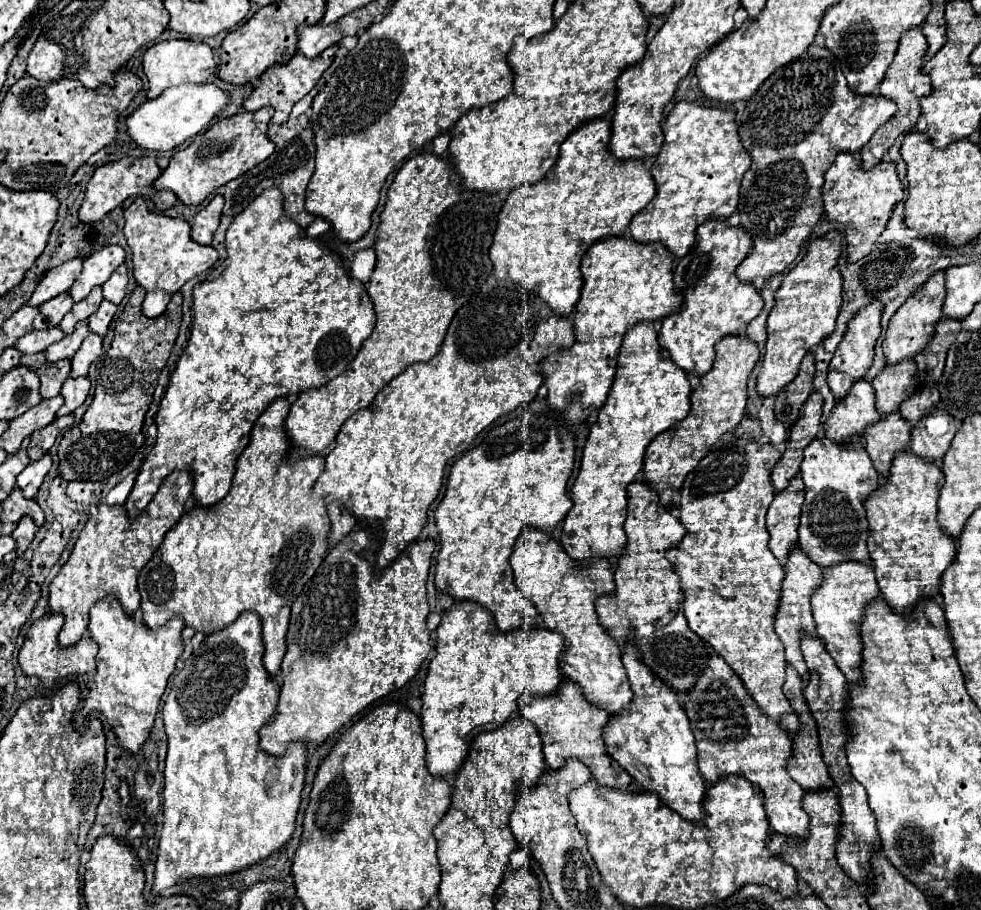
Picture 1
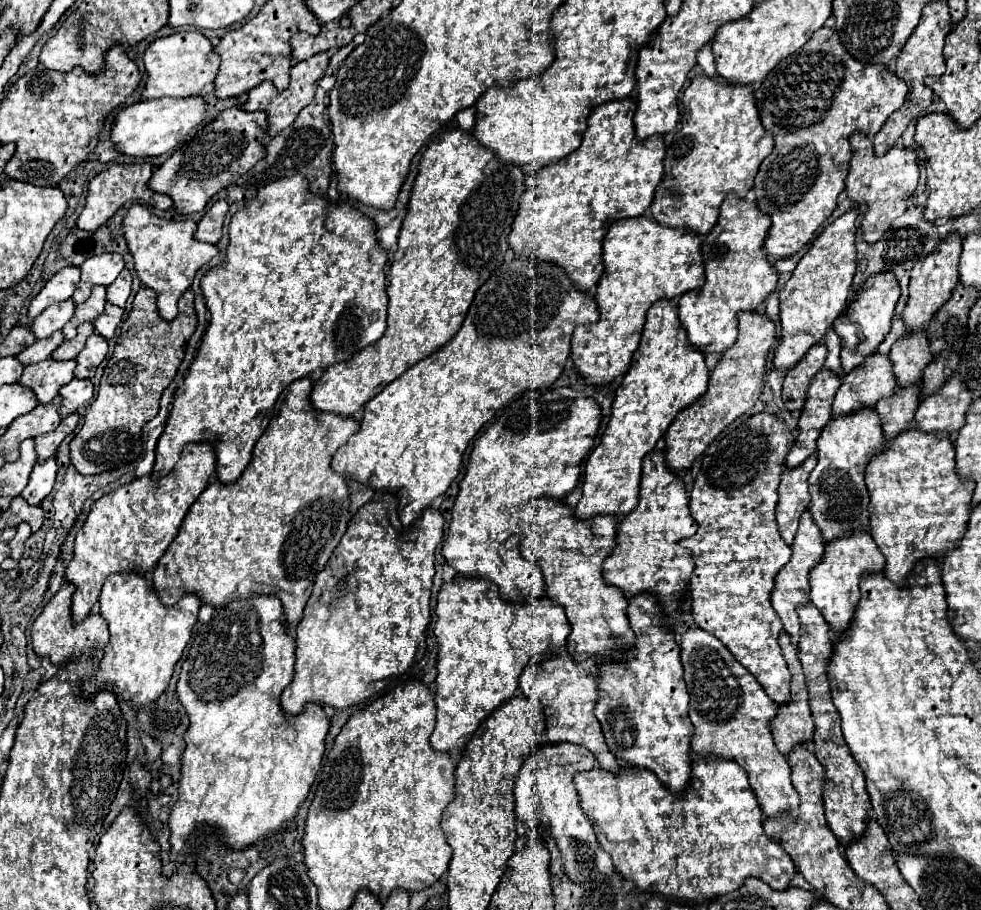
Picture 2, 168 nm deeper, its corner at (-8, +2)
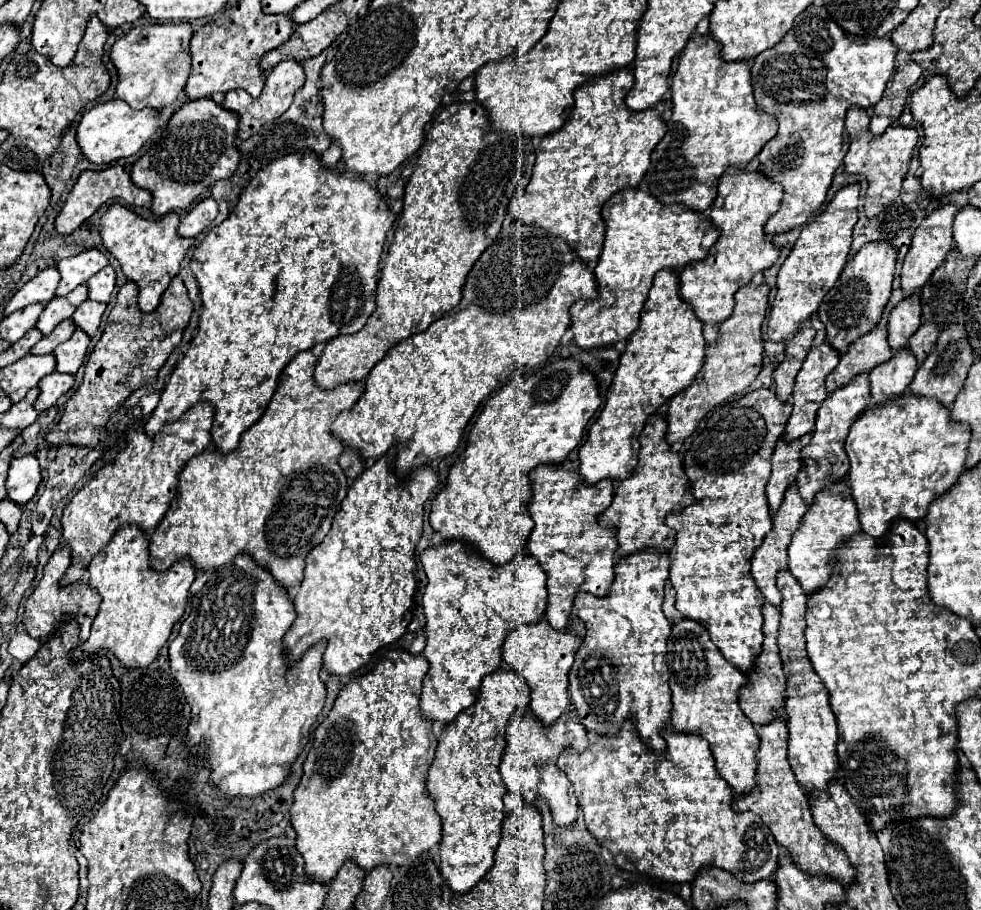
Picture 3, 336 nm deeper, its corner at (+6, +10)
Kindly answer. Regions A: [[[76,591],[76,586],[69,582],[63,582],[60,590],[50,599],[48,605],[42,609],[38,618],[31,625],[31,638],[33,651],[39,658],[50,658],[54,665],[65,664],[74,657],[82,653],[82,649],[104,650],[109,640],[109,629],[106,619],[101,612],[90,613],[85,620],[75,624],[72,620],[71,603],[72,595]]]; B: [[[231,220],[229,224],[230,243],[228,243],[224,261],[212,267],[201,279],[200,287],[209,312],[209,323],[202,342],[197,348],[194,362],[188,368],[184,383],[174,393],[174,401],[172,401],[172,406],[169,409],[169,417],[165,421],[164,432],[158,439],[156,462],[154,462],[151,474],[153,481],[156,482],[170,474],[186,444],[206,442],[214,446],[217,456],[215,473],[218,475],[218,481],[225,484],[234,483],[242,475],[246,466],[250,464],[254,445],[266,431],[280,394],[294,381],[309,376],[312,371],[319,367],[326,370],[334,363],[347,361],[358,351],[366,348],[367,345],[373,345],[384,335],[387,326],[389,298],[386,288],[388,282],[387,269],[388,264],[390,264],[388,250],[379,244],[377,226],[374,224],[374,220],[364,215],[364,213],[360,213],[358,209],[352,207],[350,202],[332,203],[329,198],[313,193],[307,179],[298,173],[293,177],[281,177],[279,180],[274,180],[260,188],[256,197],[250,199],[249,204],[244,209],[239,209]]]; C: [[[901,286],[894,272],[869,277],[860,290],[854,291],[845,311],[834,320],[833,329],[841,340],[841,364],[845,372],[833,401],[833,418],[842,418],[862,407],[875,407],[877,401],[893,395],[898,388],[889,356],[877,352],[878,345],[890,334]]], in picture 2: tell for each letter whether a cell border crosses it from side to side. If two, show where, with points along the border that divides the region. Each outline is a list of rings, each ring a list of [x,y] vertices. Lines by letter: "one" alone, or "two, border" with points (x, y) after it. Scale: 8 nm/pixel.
A: one
B: one
C: two, border (876, 352), (870, 354), (860, 364), (845, 374)

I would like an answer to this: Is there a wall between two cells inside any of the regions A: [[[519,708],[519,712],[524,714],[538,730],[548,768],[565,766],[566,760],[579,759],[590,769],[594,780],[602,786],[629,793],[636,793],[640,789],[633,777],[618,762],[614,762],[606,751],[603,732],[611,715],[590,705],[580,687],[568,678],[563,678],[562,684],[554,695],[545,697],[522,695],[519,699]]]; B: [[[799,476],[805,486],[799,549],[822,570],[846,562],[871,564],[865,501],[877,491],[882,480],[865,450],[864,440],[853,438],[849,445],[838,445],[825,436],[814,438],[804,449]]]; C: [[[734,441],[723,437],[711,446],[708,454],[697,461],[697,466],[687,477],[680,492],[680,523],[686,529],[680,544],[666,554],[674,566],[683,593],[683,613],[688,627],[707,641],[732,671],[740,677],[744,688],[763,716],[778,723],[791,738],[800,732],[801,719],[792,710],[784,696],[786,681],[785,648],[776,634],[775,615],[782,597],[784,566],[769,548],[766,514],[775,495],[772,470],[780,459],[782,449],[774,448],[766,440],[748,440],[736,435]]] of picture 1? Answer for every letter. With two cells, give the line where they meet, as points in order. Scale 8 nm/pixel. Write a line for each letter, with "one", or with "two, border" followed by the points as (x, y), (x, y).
A: one
B: one
C: one

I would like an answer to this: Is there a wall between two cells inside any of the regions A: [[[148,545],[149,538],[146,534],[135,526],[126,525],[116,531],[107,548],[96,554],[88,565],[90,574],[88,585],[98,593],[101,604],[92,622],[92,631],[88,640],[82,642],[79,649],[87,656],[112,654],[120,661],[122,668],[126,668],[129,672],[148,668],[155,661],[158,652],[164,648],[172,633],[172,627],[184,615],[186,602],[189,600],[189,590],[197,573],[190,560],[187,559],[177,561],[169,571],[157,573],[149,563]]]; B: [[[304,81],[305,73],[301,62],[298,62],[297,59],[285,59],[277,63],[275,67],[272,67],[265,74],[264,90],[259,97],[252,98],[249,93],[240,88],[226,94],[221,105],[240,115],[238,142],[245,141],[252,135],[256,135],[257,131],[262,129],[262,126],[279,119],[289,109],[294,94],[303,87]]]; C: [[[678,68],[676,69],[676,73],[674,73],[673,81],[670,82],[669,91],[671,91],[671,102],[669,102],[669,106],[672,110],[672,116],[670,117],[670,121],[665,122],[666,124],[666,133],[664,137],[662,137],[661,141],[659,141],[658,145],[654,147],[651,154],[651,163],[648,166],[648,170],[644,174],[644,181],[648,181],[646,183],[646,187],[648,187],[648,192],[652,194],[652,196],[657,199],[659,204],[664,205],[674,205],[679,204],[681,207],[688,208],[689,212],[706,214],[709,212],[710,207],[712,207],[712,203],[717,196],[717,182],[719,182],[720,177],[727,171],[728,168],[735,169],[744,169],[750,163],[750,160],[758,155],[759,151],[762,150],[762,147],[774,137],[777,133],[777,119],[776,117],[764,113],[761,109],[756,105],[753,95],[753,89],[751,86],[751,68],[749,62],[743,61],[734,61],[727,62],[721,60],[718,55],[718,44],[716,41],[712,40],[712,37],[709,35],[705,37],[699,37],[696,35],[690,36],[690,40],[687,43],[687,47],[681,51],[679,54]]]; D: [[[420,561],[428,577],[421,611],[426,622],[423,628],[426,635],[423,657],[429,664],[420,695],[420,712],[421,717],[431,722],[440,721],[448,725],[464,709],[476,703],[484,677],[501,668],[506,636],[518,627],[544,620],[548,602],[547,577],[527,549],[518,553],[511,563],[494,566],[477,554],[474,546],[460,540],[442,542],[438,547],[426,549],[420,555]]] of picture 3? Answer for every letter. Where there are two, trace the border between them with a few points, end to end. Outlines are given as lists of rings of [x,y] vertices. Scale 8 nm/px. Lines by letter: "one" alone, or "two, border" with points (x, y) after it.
A: one
B: one
C: one
D: one

